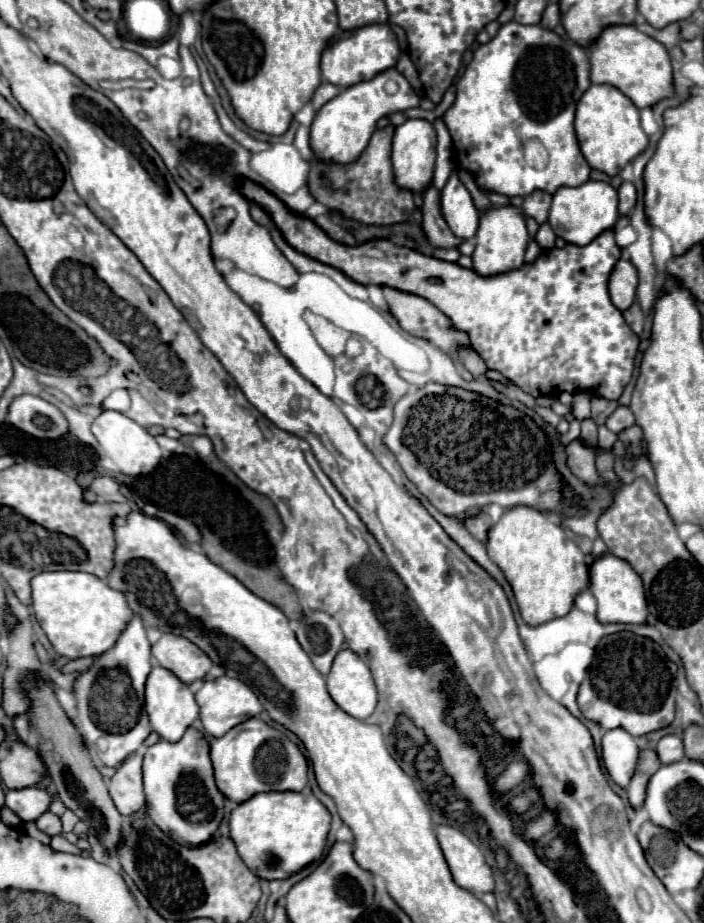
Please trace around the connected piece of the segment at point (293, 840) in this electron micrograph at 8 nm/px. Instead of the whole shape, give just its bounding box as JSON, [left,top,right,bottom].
[230,792,332,880]

